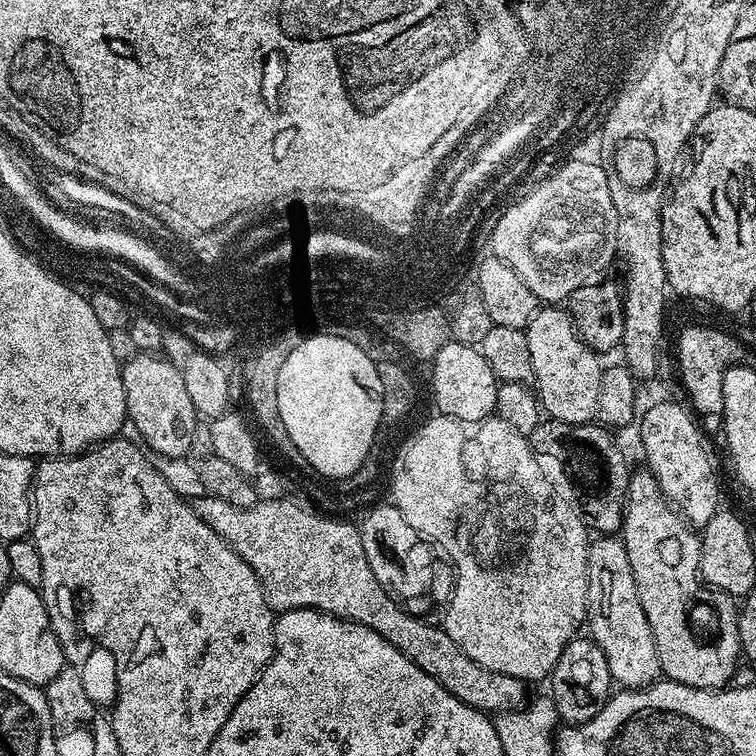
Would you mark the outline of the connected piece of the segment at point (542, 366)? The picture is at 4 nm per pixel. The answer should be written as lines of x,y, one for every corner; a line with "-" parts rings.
544,306
533,314
525,331
533,366
534,391
540,407
551,419
587,424
598,412
601,357
576,332
572,317
560,306

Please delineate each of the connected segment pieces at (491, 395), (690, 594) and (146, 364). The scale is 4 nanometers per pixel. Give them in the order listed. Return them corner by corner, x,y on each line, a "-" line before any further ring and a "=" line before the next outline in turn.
447,342
430,365
432,371
432,396
436,399
437,413
453,416
462,422
486,420
496,410
496,385
498,383
490,363
479,347
=
647,470
629,475
622,539
626,554
630,554
630,570
634,570
642,610
646,610
654,634
654,646
658,646
661,673
667,679
695,688
719,690
731,685
736,663
742,660
737,601
707,587
700,579
697,529
668,503
=
144,350
133,360
123,361
122,386
126,386
128,420
136,427
135,435
151,451
187,457
192,450
198,413
194,410
194,402
190,402
190,394
186,394
186,382
182,382
180,368
156,355
160,354

